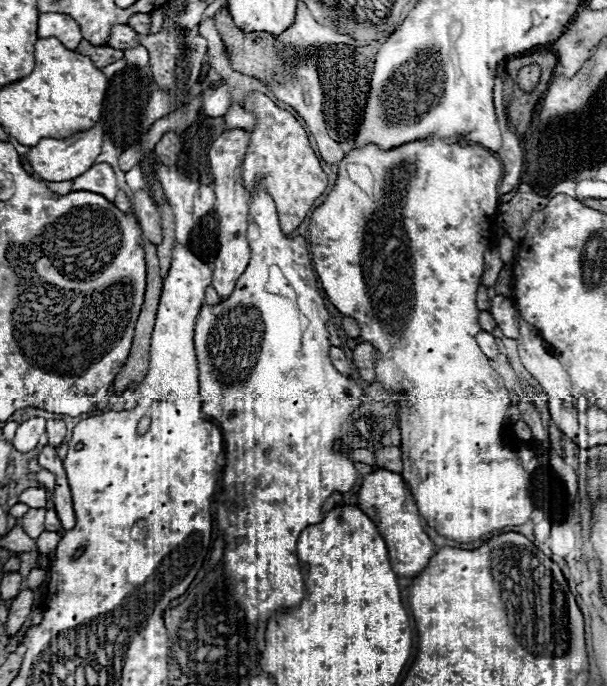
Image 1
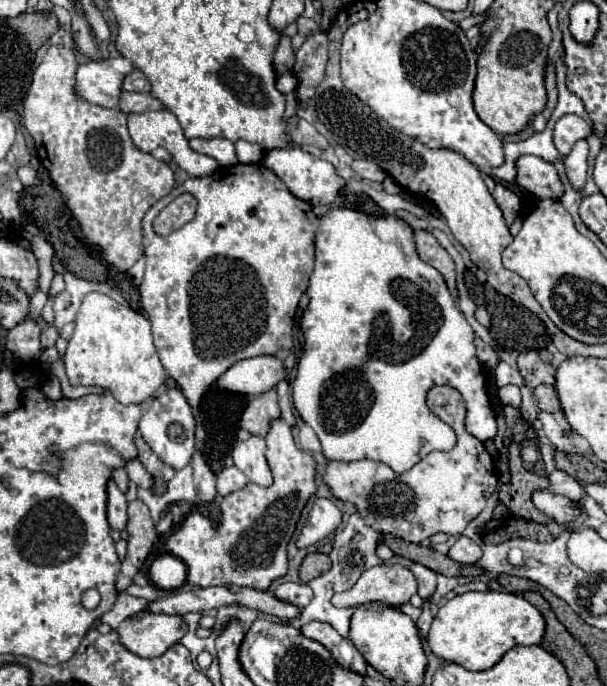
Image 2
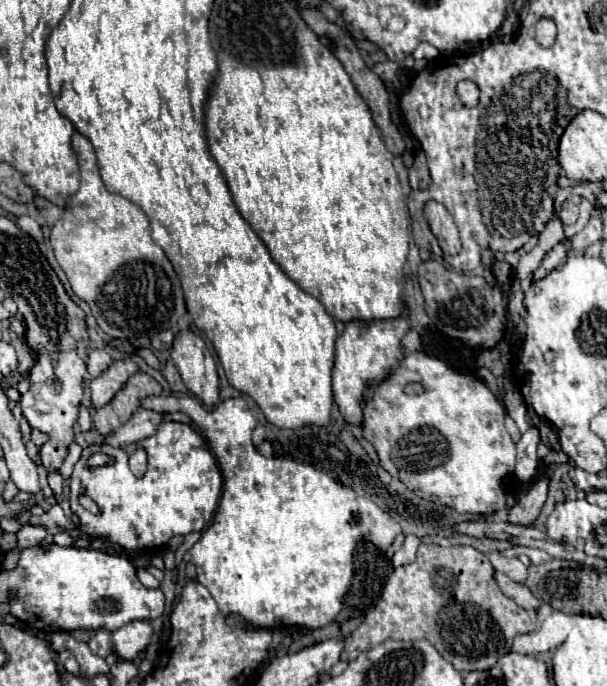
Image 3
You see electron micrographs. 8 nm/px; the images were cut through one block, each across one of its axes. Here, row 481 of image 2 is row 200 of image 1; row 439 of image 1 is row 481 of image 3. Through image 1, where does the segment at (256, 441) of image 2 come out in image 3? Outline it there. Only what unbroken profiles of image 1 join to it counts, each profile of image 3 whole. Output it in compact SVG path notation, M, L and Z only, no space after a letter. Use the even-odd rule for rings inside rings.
M162 394L162 396L150 396L146 400L142 400L142 406L144 408L150 408L150 410L156 410L156 412L184 412L192 418L192 422L200 428L200 432L206 436L208 444L210 444L210 450L212 454L216 456L218 460L218 466L220 466L220 472L222 472L222 478L224 478L224 488L222 488L222 498L220 498L220 504L218 504L218 510L214 514L214 520L212 524L202 532L200 540L184 554L184 560L186 562L192 562L196 566L196 574L198 574L198 582L202 586L208 588L208 592L212 594L212 598L216 600L218 608L222 614L240 614L244 616L248 622L252 622L254 626L260 626L260 628L280 628L280 626L304 626L304 628L310 628L310 630L316 630L316 628L322 628L326 626L328 622L332 622L338 612L342 610L342 602L344 602L344 596L350 588L350 582L352 582L352 552L356 548L356 538L362 536L362 538L368 538L372 544L376 544L380 550L388 550L388 546L394 542L394 538L402 532L400 530L400 524L384 510L380 510L374 502L366 502L366 512L364 510L358 510L358 496L356 492L349 486L343 485L339 480L332 477L322 468L316 468L316 466L310 466L310 464L304 464L304 462L294 462L289 456L274 456L273 458L264 458L252 444L252 430L256 426L256 418L254 414L248 410L246 402L242 398L230 398L230 400L224 400L220 402L212 412L204 410L202 404L194 398L194 396L172 396L172 394ZM354 512L360 512L358 514L358 522L354 522Z

